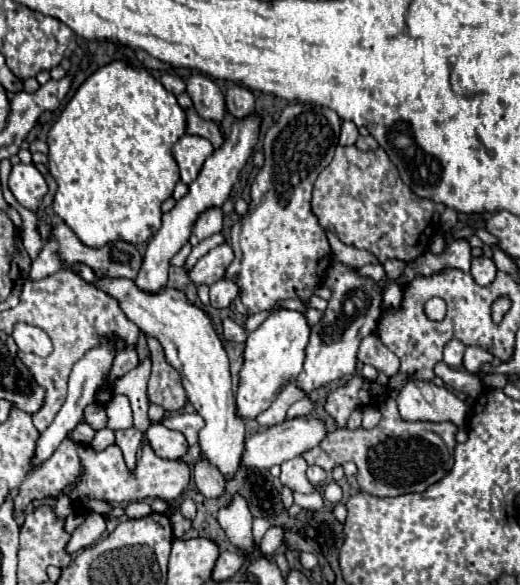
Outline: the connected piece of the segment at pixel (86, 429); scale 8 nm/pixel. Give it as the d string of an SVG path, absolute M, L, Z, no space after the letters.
M81 422L81 424L71 432L71 438L73 438L75 442L79 442L79 444L89 444L89 442L93 440L93 436L95 436L95 428L89 426L87 422Z

